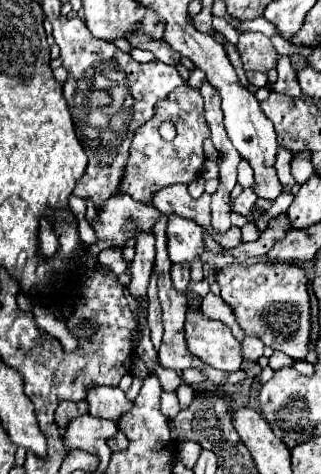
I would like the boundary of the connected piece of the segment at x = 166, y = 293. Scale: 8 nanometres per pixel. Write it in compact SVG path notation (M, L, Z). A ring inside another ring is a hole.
M161 215L161 219L157 223L153 223L151 227L151 233L155 235L155 249L157 249L157 255L155 255L155 267L153 267L153 273L157 277L157 287L159 287L159 301L161 301L161 307L163 307L163 327L165 327L165 335L163 335L163 345L161 349L157 351L159 353L159 361L165 369L173 369L173 371L183 371L183 369L201 369L205 367L205 363L195 357L193 353L189 353L187 349L187 339L185 339L185 313L187 313L187 297L183 293L177 293L177 289L173 289L173 283L171 283L171 261L169 261L169 253L167 253L167 215Z

